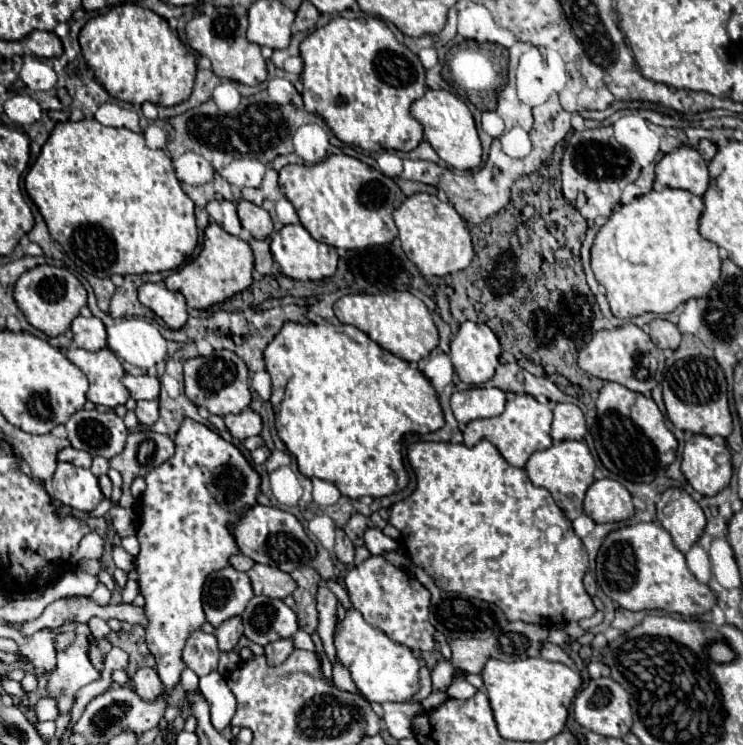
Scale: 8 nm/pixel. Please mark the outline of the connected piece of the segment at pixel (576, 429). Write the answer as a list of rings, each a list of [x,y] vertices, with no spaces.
[[[557,403],[553,409],[553,425],[551,425],[551,437],[555,443],[565,439],[577,439],[581,441],[587,433],[585,415],[583,411],[573,403]]]

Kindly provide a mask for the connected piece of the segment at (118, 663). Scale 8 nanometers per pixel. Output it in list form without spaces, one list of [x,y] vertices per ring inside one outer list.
[[[113,646],[105,657],[105,667],[125,669],[128,666],[129,655],[120,647]]]

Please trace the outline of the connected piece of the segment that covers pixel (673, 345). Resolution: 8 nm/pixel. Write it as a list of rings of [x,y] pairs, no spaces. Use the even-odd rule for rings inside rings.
[[[655,319],[655,321],[651,321],[649,327],[651,327],[649,335],[653,337],[653,343],[657,347],[661,347],[661,349],[677,349],[679,347],[681,333],[673,323],[669,323],[665,319]]]

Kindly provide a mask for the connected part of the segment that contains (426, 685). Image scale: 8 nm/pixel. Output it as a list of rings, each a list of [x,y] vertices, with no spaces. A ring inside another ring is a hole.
[[[419,659],[419,663],[421,663],[421,691],[417,693],[417,697],[413,697],[413,701],[417,701],[417,703],[421,703],[425,697],[429,697],[431,695],[431,679],[429,679],[429,671],[427,671],[427,667],[425,667],[425,663]]]

